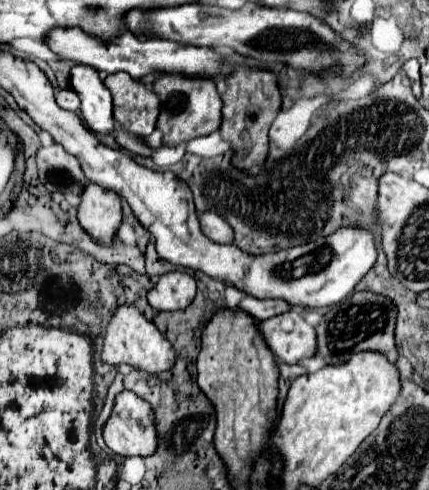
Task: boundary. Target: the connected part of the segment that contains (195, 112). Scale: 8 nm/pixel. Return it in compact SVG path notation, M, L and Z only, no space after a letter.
M160 75L154 81L154 93L162 103L156 127L164 131L164 145L176 147L180 141L190 141L200 135L210 135L220 127L222 99L212 79L188 79L186 75Z

